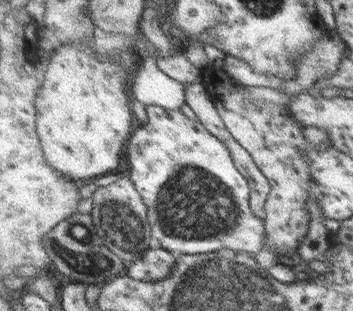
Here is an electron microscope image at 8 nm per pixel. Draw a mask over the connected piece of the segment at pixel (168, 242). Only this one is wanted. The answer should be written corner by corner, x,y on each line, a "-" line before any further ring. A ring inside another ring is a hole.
147,105
147,111
149,117
130,138
127,160
131,162
129,177
147,204
148,223
156,245
176,255
204,256
232,249
256,256
266,250
274,254
276,264
305,264
296,248
279,252
267,246
265,223
250,208
249,180
238,170
224,142
211,134
202,121
195,122
180,110

